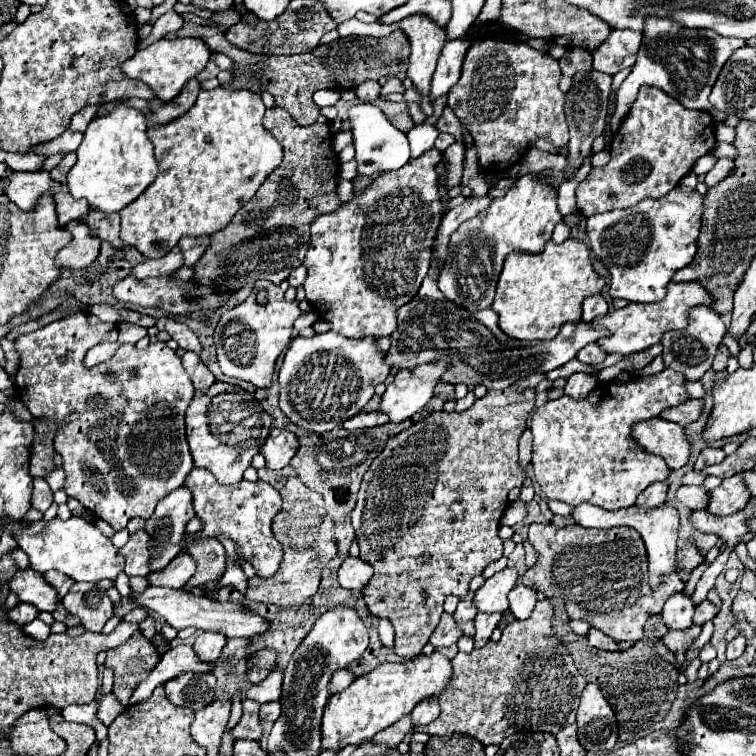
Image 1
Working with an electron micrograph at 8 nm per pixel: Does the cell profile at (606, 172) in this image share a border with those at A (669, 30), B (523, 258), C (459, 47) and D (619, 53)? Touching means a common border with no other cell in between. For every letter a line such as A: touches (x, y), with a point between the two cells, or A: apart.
A: touches (666, 93)
B: apart
C: apart
D: apart

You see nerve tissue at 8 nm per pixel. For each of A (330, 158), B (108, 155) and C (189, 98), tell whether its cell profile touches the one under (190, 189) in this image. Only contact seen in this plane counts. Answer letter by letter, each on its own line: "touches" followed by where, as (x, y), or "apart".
A: touches (268, 174)
B: touches (154, 178)
C: touches (179, 115)

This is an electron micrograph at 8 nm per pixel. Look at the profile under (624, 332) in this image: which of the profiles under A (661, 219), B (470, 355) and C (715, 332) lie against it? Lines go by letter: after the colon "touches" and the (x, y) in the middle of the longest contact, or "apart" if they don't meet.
A: touches (654, 301)
B: touches (604, 327)
C: touches (687, 321)

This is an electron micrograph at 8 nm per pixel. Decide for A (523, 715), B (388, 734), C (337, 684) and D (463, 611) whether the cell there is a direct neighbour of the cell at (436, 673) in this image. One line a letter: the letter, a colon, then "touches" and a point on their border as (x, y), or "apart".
A: touches (450, 680)
B: touches (390, 725)
C: touches (345, 687)
D: apart

